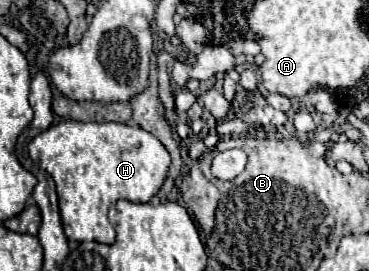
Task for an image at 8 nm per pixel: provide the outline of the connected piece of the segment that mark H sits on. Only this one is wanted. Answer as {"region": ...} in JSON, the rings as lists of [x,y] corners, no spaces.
{"region":[[[61,120],[51,128],[43,130],[35,140],[29,144],[31,160],[49,172],[57,184],[59,194],[59,210],[63,220],[63,230],[69,240],[75,242],[101,242],[113,244],[116,238],[114,227],[107,218],[109,206],[117,200],[131,200],[131,202],[149,202],[163,186],[167,178],[167,170],[171,164],[171,156],[167,148],[149,132],[139,126],[117,124],[117,122],[75,122],[75,120]]]}

